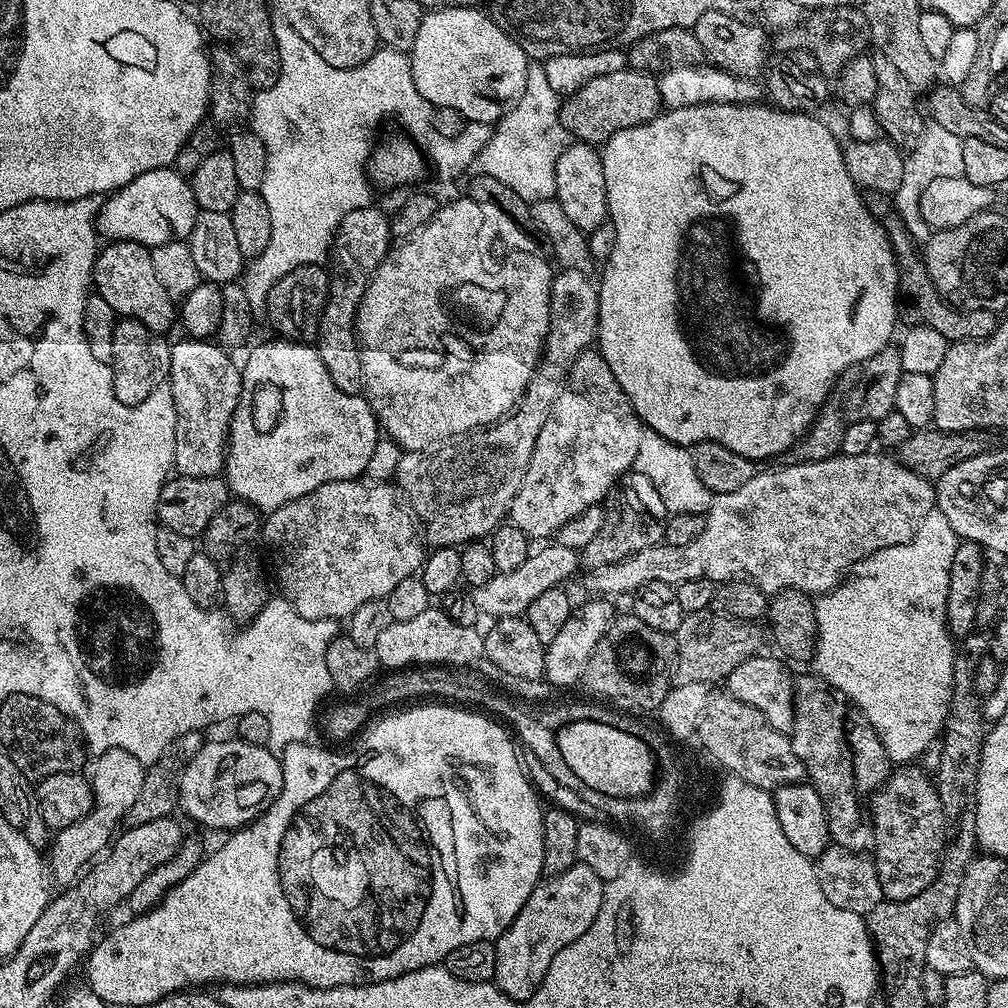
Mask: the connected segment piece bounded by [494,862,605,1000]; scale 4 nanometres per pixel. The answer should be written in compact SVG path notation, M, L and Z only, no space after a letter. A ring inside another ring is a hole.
M581 862L570 866L570 870L562 874L541 879L526 906L522 906L511 926L494 942L496 987L512 1000L529 1000L546 978L550 962L554 962L554 954L558 954L562 946L586 934L594 918L598 918L604 886L604 880Z

